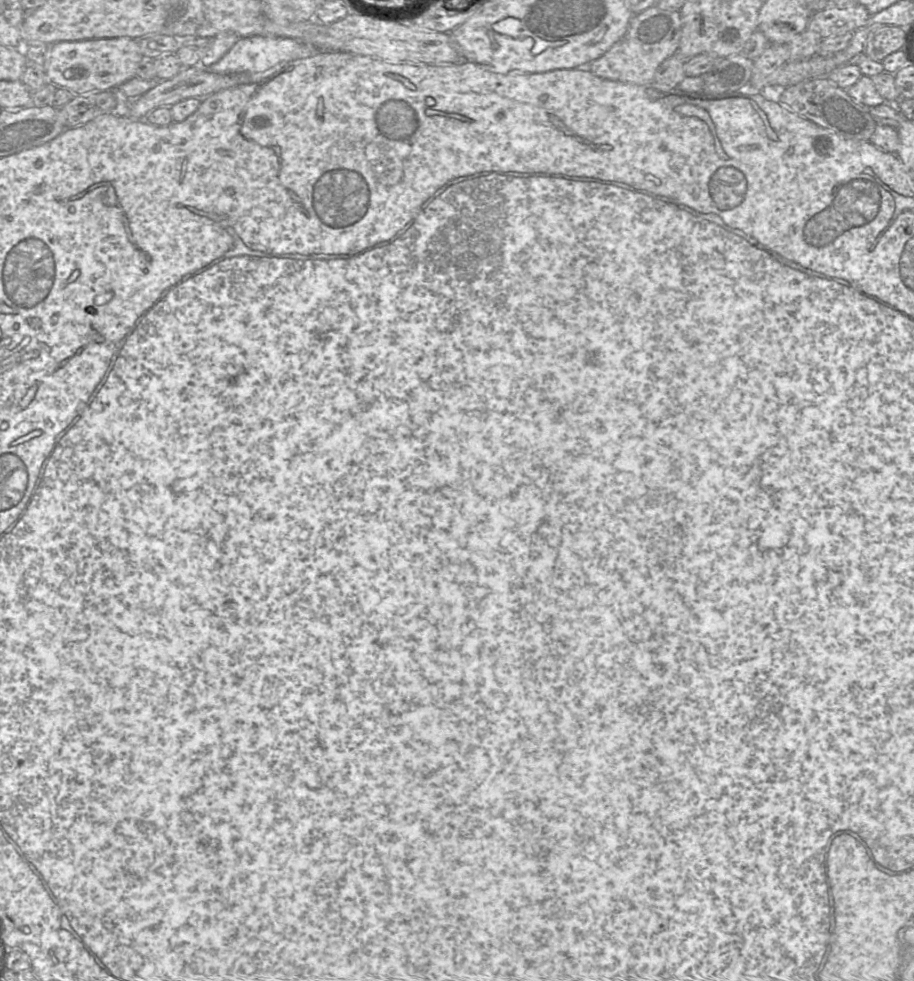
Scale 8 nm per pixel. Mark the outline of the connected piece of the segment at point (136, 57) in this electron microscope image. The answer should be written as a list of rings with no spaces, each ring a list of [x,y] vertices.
[[[131,37],[63,41],[48,46],[43,67],[51,84],[75,93],[102,92],[136,77],[144,56],[138,41]]]

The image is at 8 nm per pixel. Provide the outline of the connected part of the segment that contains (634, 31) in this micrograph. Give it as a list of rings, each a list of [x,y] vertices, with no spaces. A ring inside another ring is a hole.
[[[654,5],[635,14],[625,35],[605,54],[583,68],[587,68],[599,78],[624,84],[649,86],[659,65],[667,58],[678,54],[681,33],[680,12],[664,10]]]

